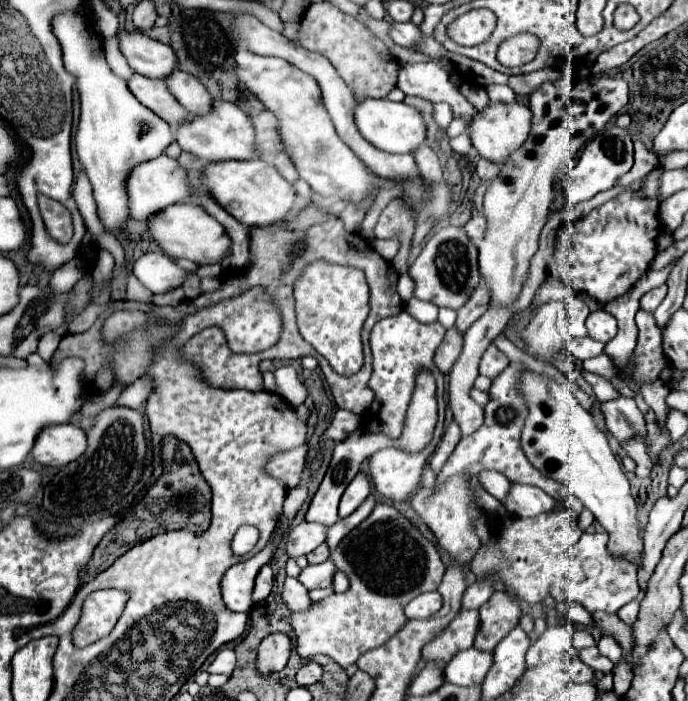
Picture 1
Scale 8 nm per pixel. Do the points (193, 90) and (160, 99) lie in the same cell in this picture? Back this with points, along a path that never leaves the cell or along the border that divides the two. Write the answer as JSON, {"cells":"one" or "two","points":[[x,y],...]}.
{"cells":"two","points":[[161,80],[167,86],[168,92],[171,93],[171,95],[175,97],[175,99],[191,115]]}

